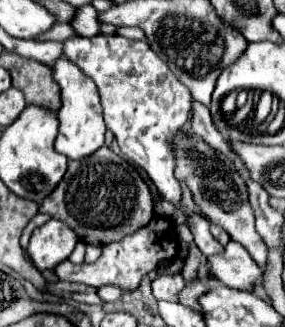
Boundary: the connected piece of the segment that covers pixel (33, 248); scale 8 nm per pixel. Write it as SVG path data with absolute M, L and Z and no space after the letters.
M50 219L42 227L34 229L28 243L28 257L38 271L54 269L58 263L66 261L78 243L78 235L62 225L58 219Z

